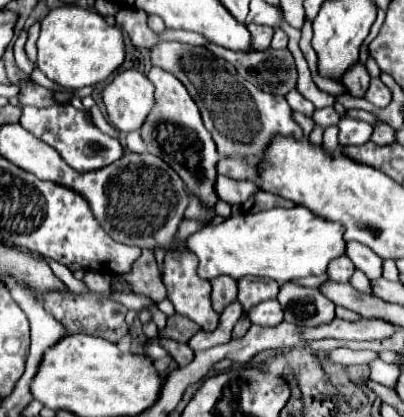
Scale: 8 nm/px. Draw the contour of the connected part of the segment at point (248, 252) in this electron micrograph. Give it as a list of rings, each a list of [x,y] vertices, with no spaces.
[[[303,206],[229,216],[221,224],[207,224],[191,234],[185,246],[199,258],[197,274],[205,280],[217,276],[231,276],[233,280],[255,276],[271,278],[279,284],[311,274],[325,274],[327,264],[345,252],[343,226],[323,220]]]

